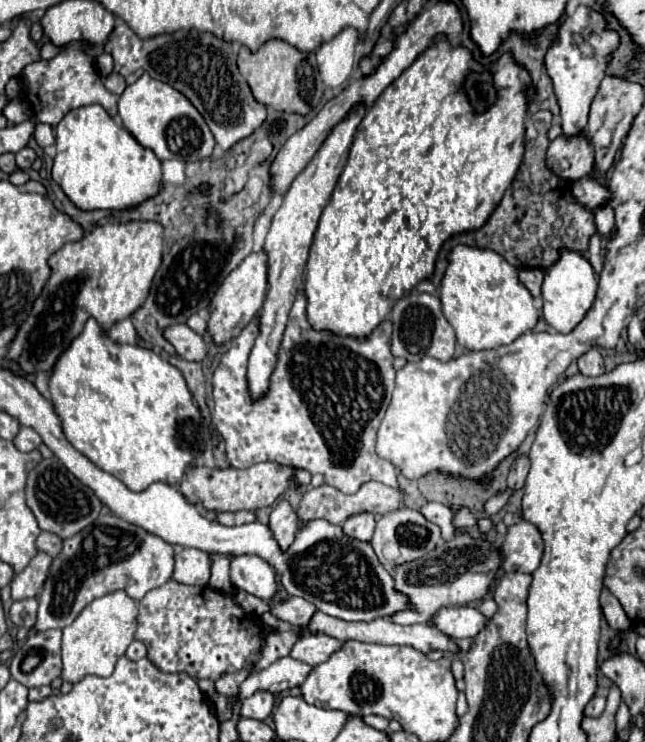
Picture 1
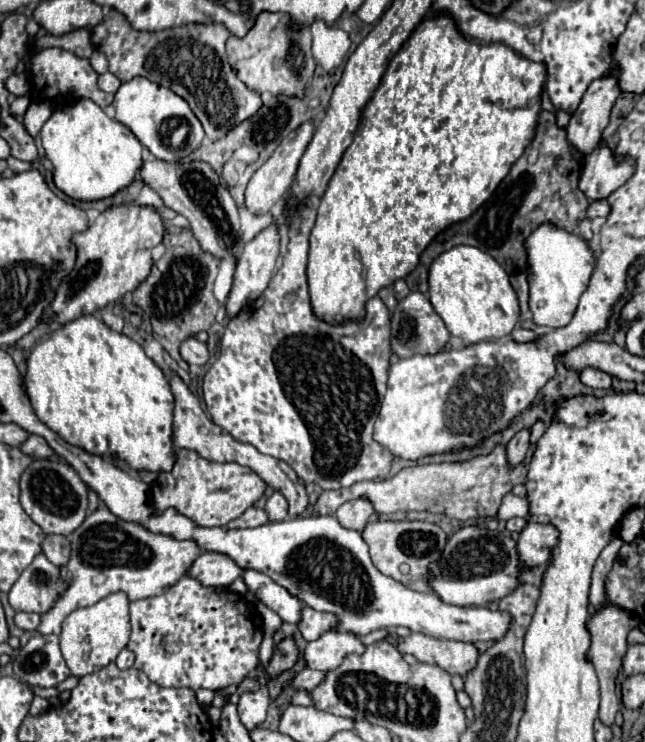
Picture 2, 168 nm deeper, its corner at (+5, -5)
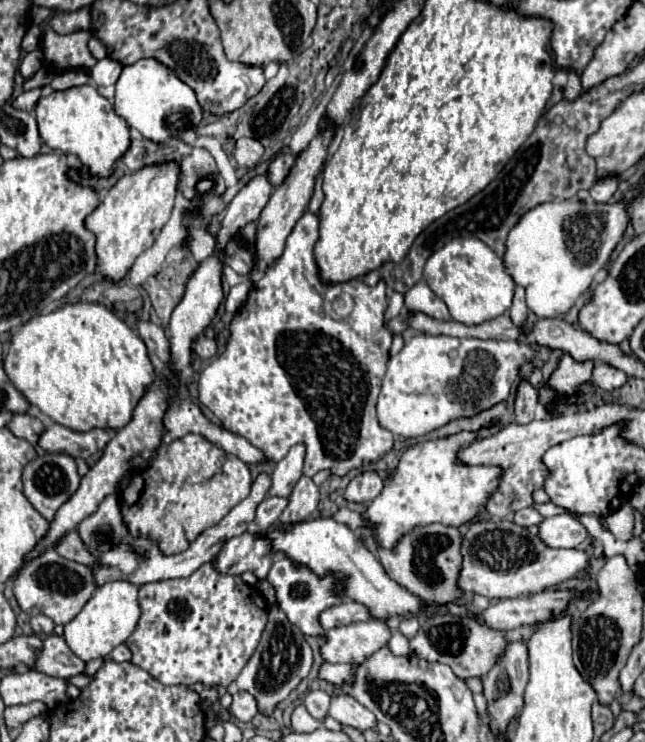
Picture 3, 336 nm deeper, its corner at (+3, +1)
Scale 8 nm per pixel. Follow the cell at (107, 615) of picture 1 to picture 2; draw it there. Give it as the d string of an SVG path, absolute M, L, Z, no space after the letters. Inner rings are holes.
M114 592L94 606L78 608L62 622L60 650L74 676L82 678L86 674L98 672L116 660L118 652L128 644L130 638L130 616L128 616L128 596L124 592Z

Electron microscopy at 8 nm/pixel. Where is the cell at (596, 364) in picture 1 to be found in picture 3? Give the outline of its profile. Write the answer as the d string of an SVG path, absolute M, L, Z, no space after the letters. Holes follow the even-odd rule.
M596 362L594 364L594 370L592 370L592 382L598 384L600 388L604 390L616 390L620 388L622 384L626 384L628 376L618 370L618 368L612 368L608 364L602 364L602 362Z

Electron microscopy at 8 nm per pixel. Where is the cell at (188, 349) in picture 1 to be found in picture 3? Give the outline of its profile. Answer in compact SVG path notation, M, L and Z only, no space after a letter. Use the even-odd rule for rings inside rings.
M200 336L200 338L196 340L196 344L194 344L194 352L196 352L202 360L212 358L212 356L216 354L216 342L210 340L210 338L206 338L206 336Z

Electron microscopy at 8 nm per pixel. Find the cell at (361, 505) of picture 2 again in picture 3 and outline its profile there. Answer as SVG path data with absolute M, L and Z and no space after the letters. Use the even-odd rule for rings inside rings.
M364 472L364 474L356 476L356 478L348 484L348 488L346 488L346 492L344 492L344 498L346 498L348 502L366 504L366 502L374 500L374 498L382 492L382 488L384 488L384 482L382 482L382 478L380 478L378 474L374 474L374 472Z

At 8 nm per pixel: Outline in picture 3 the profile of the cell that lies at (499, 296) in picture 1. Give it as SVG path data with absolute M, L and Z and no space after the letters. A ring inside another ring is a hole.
M456 238L436 250L424 266L424 280L430 290L444 300L452 320L466 326L478 326L490 318L502 316L512 306L514 280L506 274L502 258L474 238Z

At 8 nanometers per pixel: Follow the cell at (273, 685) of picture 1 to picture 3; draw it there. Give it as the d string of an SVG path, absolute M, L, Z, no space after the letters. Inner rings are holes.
M324 662L318 670L318 678L320 680L326 680L326 682L332 682L332 684L344 684L350 680L350 666L348 664L330 664L330 662Z

